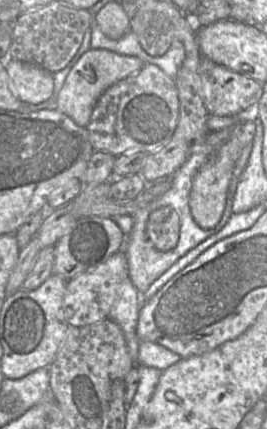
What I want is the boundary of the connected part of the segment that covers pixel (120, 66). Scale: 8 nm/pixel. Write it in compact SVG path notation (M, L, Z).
M90 49L85 52L70 70L57 96L57 109L70 117L78 126L87 127L93 108L108 88L145 66L138 57L120 55L106 49Z

